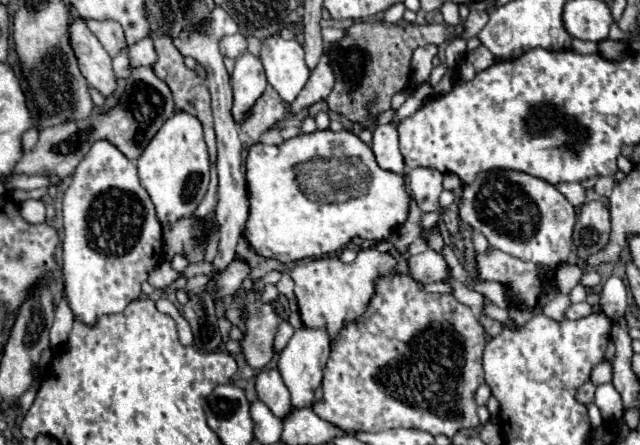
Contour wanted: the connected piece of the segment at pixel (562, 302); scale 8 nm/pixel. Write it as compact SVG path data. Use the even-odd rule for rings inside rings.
M560 292L554 300L550 300L550 302L542 308L542 312L544 312L548 318L552 318L552 320L564 320L568 306L570 306L570 298Z

